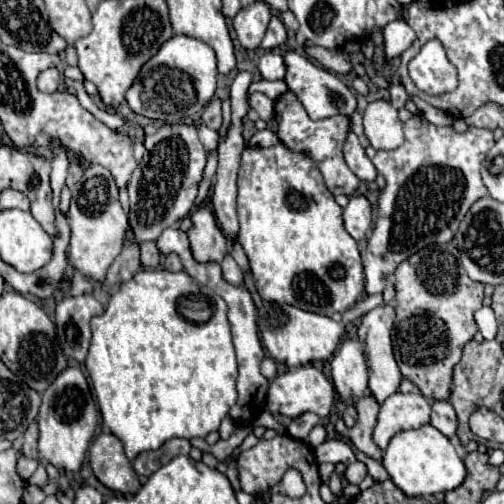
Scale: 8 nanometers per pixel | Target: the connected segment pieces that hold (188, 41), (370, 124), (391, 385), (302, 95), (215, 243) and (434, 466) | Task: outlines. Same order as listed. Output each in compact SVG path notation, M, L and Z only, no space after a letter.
M172 36L140 68L136 82L126 92L126 102L130 110L146 118L162 120L166 124L186 122L200 114L214 96L216 74L216 54L206 42L190 36Z
M370 102L364 112L364 134L376 150L396 150L404 142L398 110L386 102Z
M390 306L374 308L368 314L364 314L362 324L358 326L358 332L356 332L356 336L364 344L364 358L368 364L368 388L378 404L384 402L384 398L392 396L402 382L402 374L398 370L398 364L392 352L392 322L394 322L394 308Z
M288 50L284 54L284 64L286 64L284 82L286 82L288 90L294 92L296 98L304 104L304 108L306 108L306 112L312 120L330 118L330 116L336 116L336 114L352 116L352 112L356 110L356 96L350 92L350 88L338 76L324 70L322 66L316 66L306 56L292 52L292 50Z
M200 204L190 218L192 228L188 230L188 238L194 258L198 262L222 262L228 254L228 242L216 224L214 212L206 204Z
M430 424L418 430L398 432L384 452L382 466L390 474L392 482L408 496L432 496L438 492L450 492L466 478L464 462L458 458L452 442Z

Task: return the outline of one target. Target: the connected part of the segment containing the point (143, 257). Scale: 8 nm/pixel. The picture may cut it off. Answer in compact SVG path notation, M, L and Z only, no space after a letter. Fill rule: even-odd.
M142 242L140 244L140 262L144 268L156 268L160 262L160 252L154 242Z

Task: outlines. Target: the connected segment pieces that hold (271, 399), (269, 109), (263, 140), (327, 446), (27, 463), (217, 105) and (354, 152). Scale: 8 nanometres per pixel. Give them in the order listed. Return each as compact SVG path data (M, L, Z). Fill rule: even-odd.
M298 366L276 376L270 382L268 398L266 398L266 412L278 412L288 418L296 418L304 412L314 412L320 418L326 418L334 404L334 386L332 382L314 366Z
M252 92L250 94L250 108L254 108L264 122L272 122L272 118L274 118L274 102L266 94Z
M263 129L256 132L249 141L251 147L270 147L279 143L276 133L269 129Z
M334 438L334 440L326 440L324 444L320 444L316 450L314 450L314 456L316 460L322 464L322 462L332 462L332 464L352 464L356 462L356 456L354 452L350 450L350 446L342 440L342 438Z
M20 456L18 458L18 466L16 466L16 472L24 478L24 480L28 480L32 474L34 474L34 470L38 468L38 464L40 464L40 460L36 460L36 458L28 458L28 456Z
M212 100L206 108L204 108L204 114L202 114L202 122L212 128L212 130L218 130L222 126L222 102L220 100Z
M350 132L348 138L346 138L344 158L346 158L348 168L350 168L360 180L372 182L372 180L376 178L376 168L374 168L374 164L370 162L370 158L364 154L364 148L360 146L358 136L356 136L354 132Z

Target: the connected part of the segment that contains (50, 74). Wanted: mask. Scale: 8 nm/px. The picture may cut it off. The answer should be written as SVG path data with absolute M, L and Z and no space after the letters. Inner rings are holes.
M48 68L38 76L38 88L42 92L56 92L60 88L60 72L56 68Z

